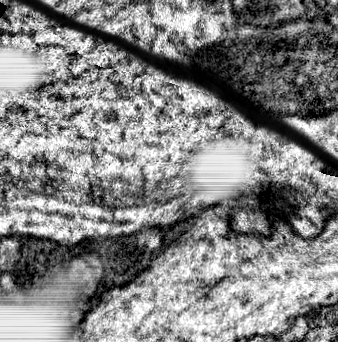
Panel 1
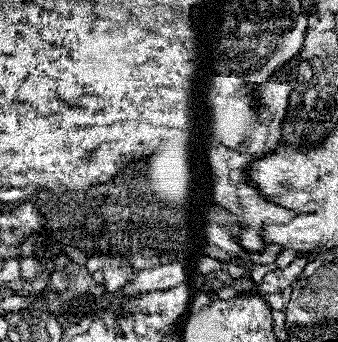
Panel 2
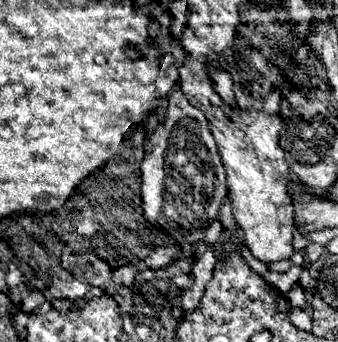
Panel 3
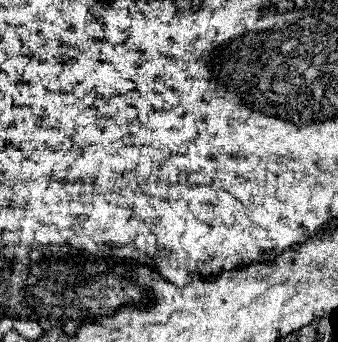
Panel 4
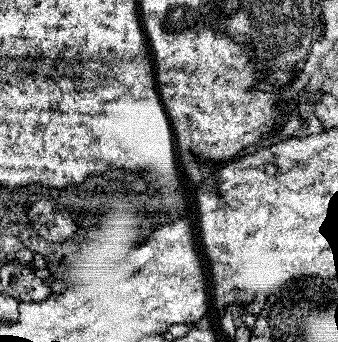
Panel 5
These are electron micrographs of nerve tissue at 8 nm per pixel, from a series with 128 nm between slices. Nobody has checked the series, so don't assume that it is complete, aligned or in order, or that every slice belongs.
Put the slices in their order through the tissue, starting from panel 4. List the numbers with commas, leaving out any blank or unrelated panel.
4, 1, 5, 2, 3

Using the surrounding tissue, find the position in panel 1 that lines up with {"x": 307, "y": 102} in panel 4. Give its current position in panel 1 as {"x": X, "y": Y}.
{"x": 313, "y": 96}

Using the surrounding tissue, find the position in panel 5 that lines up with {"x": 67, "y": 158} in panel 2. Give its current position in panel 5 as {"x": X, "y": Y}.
{"x": 42, "y": 136}

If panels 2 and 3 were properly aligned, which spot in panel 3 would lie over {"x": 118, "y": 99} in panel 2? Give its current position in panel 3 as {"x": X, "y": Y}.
{"x": 57, "y": 148}

